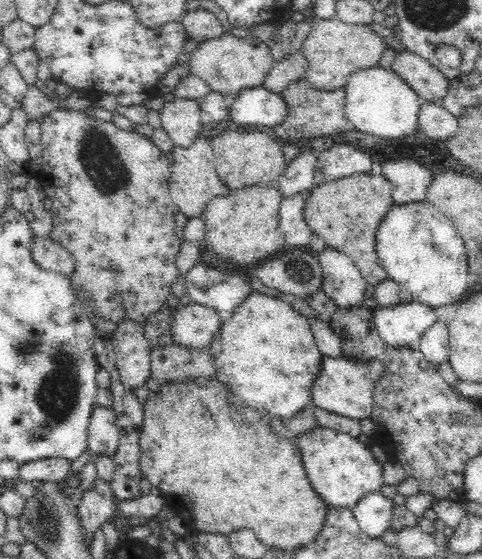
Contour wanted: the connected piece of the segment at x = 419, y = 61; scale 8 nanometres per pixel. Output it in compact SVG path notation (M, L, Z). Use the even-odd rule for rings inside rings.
M396 53L391 70L405 80L425 103L440 103L447 94L450 79L415 53Z

